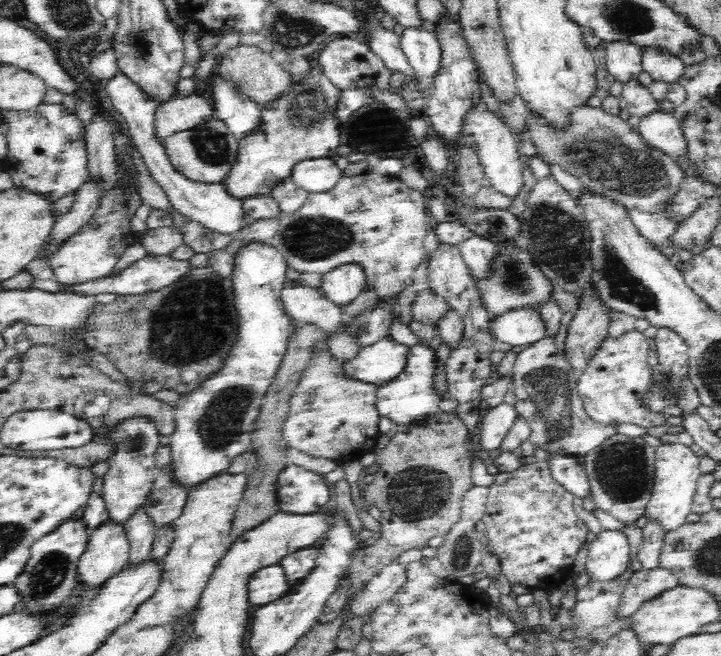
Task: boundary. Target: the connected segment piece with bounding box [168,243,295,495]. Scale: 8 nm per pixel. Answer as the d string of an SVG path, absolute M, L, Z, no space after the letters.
M254 243L236 256L233 289L239 318L239 337L222 370L206 380L198 392L176 402L176 430L170 435L170 479L189 492L227 472L238 455L252 451L252 432L262 400L282 362L294 321L282 311L280 290L286 280L286 258L271 244Z

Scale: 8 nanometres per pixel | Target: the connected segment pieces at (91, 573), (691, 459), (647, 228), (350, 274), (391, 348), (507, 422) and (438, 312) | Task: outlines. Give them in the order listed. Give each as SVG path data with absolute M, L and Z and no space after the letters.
M108 521L105 525L97 528L92 536L89 536L86 550L80 556L77 564L78 584L87 595L79 605L81 608L84 603L92 602L94 597L98 596L98 592L101 591L107 580L117 577L126 569L128 558L129 542L124 527L114 525L114 523Z
M663 443L655 448L654 484L645 514L657 518L669 531L686 523L691 512L692 498L696 492L699 478L702 476L700 458L694 454L690 445L681 443Z
M618 205L616 208L624 209L624 217L638 231L640 237L650 242L650 245L658 250L665 258L670 258L677 253L674 247L670 246L669 240L676 225L660 215L652 212L642 212L638 209L626 209L626 206Z
M352 264L324 273L318 289L326 301L342 308L352 304L366 288L364 271Z
M388 337L361 346L358 354L348 360L340 360L346 379L380 385L402 372L408 349Z
M500 404L483 416L480 444L485 450L490 451L499 448L503 438L514 426L519 417L515 406L510 404Z
M430 288L419 292L412 307L413 318L427 325L438 324L450 311L454 311L446 299L434 294Z

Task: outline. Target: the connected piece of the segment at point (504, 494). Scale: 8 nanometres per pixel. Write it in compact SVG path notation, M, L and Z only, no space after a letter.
M536 461L522 465L510 472L504 484L495 484L488 487L486 510L480 520L480 532L488 538L488 544L482 545L482 552L488 552L498 560L501 574L511 586L522 584L531 591L545 590L549 592L564 582L564 572L572 568L574 559L580 547L586 542L588 526L578 519L574 511L572 499L574 495L552 477L548 468L548 461Z

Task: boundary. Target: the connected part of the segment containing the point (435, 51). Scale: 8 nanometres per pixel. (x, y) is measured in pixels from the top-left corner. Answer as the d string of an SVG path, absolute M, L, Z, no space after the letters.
M407 30L401 35L401 45L411 66L428 82L433 82L443 63L443 50L436 35Z

